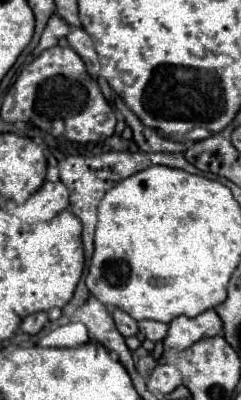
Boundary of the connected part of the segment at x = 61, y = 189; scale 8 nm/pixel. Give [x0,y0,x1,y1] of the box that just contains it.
[16,181,70,223]

